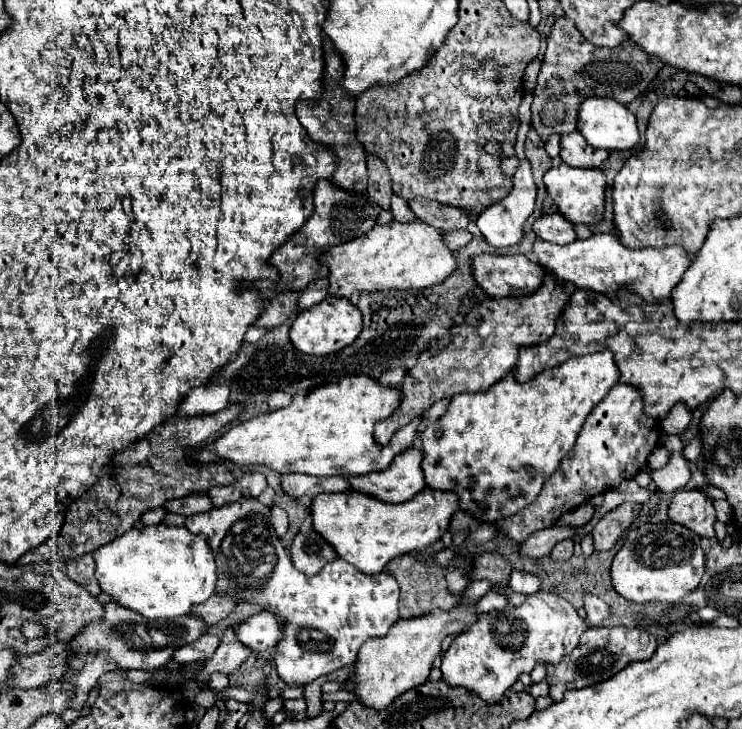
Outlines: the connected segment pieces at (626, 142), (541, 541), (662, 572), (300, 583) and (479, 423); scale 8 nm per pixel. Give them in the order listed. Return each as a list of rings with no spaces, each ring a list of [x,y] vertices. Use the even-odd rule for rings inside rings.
[[[601,97],[585,99],[577,113],[577,131],[585,137],[585,141],[591,147],[605,149],[605,151],[625,151],[625,149],[633,149],[639,143],[635,115],[625,105],[613,99],[601,99]]]
[[[555,525],[545,531],[537,531],[537,535],[531,535],[525,543],[521,543],[521,555],[527,557],[545,557],[549,551],[563,539],[573,539],[577,533],[575,527],[569,525]]]
[[[637,523],[629,529],[623,547],[611,563],[611,585],[627,601],[633,603],[681,603],[683,595],[691,593],[705,573],[705,553],[699,537],[677,523]]]
[[[239,499],[187,517],[185,527],[207,537],[217,563],[215,595],[259,605],[281,623],[283,639],[273,653],[273,665],[281,681],[307,685],[321,675],[351,665],[365,639],[389,633],[399,619],[399,587],[387,571],[369,577],[339,559],[319,571],[315,579],[301,579],[271,527],[269,515],[269,507],[261,501]],[[243,575],[253,575],[253,579],[243,579]]]
[[[601,351],[567,359],[535,375],[527,383],[517,383],[509,373],[485,393],[455,395],[447,411],[419,435],[419,449],[423,451],[421,469],[427,487],[435,491],[453,491],[459,497],[459,511],[471,513],[473,519],[481,523],[495,523],[497,519],[515,515],[525,505],[533,503],[545,479],[557,471],[561,459],[573,449],[591,409],[615,383],[617,365],[613,363],[613,353]]]

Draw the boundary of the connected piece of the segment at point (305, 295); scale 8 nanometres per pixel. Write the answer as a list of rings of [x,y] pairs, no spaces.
[[[317,279],[313,283],[309,283],[309,287],[305,287],[305,291],[301,291],[299,295],[299,309],[309,309],[317,303],[321,303],[327,297],[327,279]]]

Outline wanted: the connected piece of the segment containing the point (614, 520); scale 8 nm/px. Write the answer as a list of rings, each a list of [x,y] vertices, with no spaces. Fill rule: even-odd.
[[[623,503],[617,509],[605,513],[591,531],[595,551],[611,549],[621,539],[621,535],[635,523],[639,511],[641,511],[639,503]]]

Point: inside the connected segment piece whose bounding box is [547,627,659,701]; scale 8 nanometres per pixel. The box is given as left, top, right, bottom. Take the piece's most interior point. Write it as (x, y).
(603, 651)

